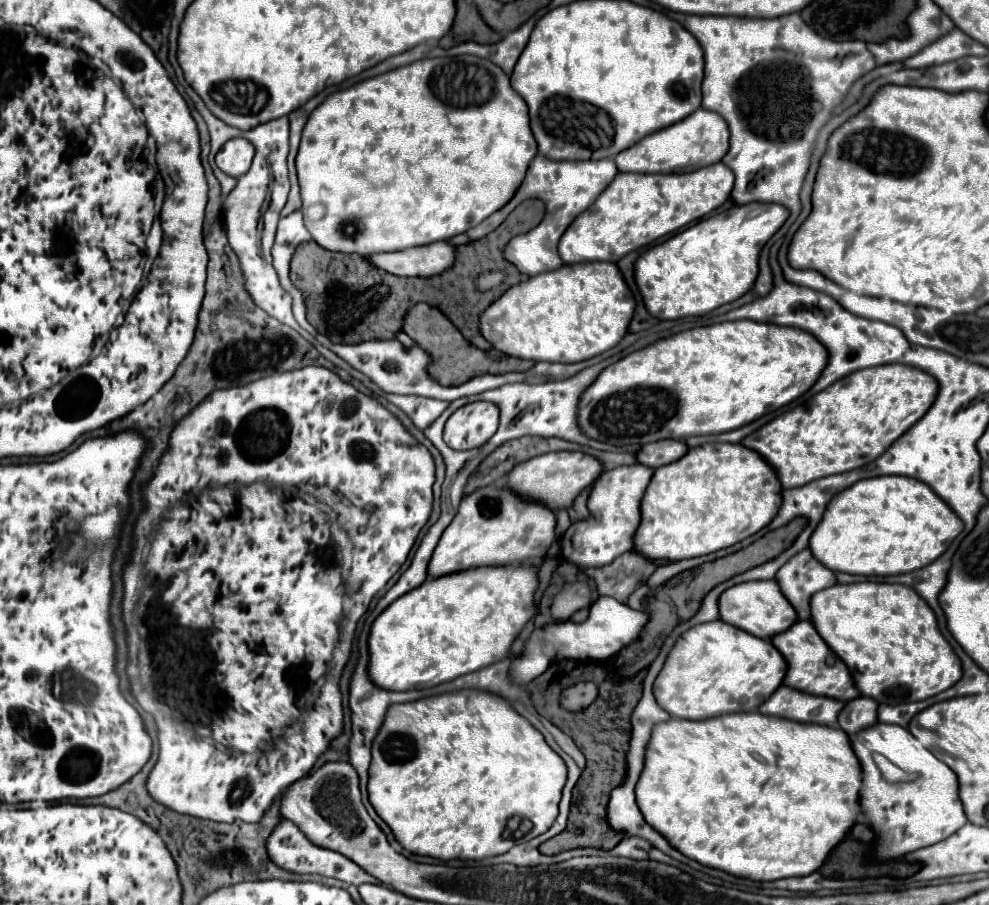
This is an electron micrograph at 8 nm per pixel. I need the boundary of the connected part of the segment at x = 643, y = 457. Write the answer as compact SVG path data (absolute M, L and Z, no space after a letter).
M664 439L660 443L648 443L648 447L642 447L636 453L636 461L640 465L656 469L656 467L662 467L662 465L668 465L668 463L680 459L686 451L688 451L688 447L684 441Z

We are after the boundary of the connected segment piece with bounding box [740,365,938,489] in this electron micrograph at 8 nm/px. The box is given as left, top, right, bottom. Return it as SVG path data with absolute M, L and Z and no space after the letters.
M880 365L854 371L782 413L740 443L760 453L776 471L782 489L858 469L878 459L934 403L938 383L928 373L908 365Z

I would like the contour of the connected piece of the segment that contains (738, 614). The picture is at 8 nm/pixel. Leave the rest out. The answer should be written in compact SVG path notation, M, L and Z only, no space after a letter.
M774 579L772 581L746 581L746 583L726 589L718 599L718 611L720 611L720 619L724 623L734 625L760 639L768 639L780 631L786 631L788 625L792 625L796 621L796 611L784 599L778 583Z

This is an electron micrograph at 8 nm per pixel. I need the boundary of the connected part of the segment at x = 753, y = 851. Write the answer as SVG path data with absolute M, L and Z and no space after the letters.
M752 711L752 713L730 713L704 721L670 719L658 723L646 745L644 769L636 783L636 803L646 823L686 857L736 877L746 877L754 881L776 881L784 877L804 877L822 867L832 847L838 841L842 841L844 835L850 831L850 827L860 819L860 811L856 805L858 787L860 787L860 763L850 747L848 735L842 729L830 729L826 725L804 725L804 723L786 721L780 717L768 717L758 711Z

